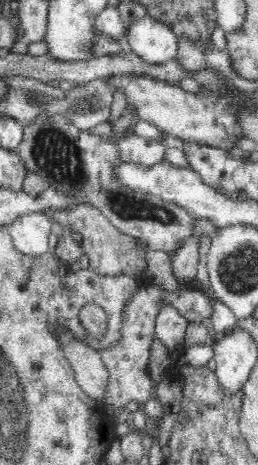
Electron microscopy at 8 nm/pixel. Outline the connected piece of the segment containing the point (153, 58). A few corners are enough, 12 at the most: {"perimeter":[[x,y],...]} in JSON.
{"perimeter":[[162,21],[127,23],[124,46],[148,64],[177,56],[179,37]]}

